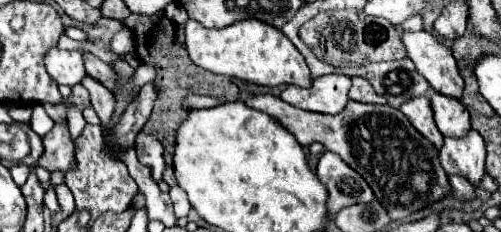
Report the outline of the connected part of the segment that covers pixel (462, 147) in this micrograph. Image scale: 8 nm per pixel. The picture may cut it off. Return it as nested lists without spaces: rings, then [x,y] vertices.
[[[469,130],[463,138],[445,136],[439,160],[447,174],[461,174],[471,184],[477,184],[485,174],[485,142],[475,130]]]

